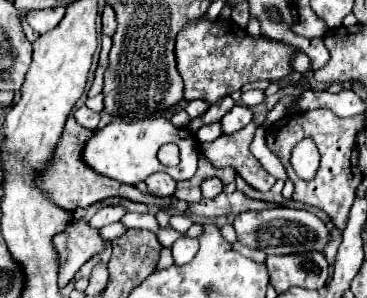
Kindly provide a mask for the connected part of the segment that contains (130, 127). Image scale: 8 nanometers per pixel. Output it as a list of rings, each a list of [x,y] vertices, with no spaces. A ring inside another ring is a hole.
[[[164,116],[142,119],[117,118],[102,130],[94,132],[94,136],[82,148],[82,160],[88,168],[98,174],[134,186],[138,182],[144,182],[154,172],[166,172],[174,180],[190,180],[190,176],[196,172],[196,152],[196,138],[186,128],[172,126],[172,122]],[[166,142],[174,142],[180,148],[180,164],[176,168],[162,166],[156,158],[158,148]]]

